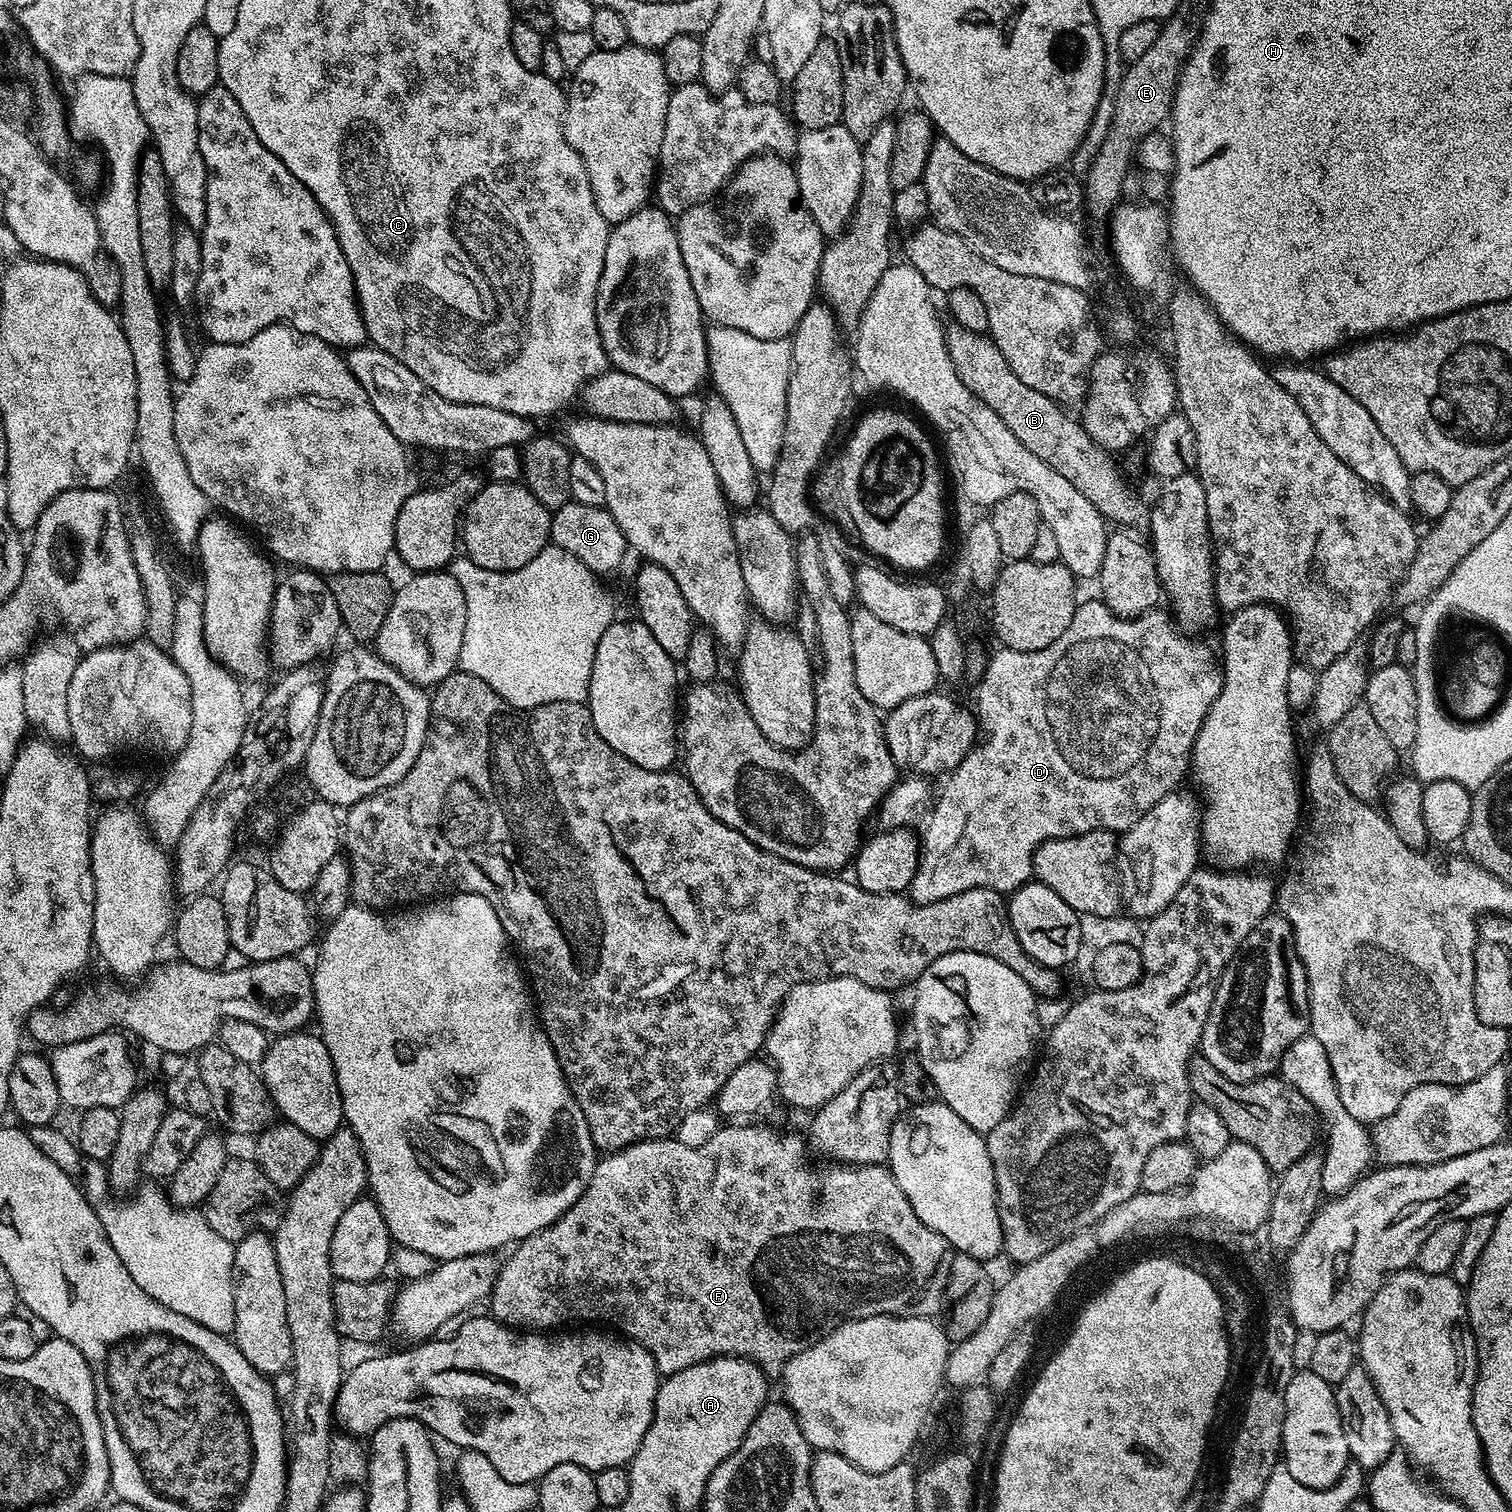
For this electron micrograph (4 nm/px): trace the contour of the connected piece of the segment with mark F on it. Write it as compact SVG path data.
M756 1122L729 1123L732 1124L729 1128L718 1129L713 1136L706 1137L701 1144L683 1144L682 1141L676 1140L677 1138L642 1140L630 1145L628 1148L609 1152L603 1158L597 1159L594 1166L594 1174L590 1174L590 1182L586 1186L586 1190L582 1190L582 1198L578 1198L578 1202L574 1202L574 1206L570 1206L570 1210L566 1210L566 1214L562 1214L562 1218L558 1218L550 1226L538 1230L538 1234L530 1234L530 1238L519 1241L511 1249L511 1252L513 1251L512 1257L508 1261L505 1259L501 1263L500 1271L496 1274L496 1281L492 1287L492 1295L490 1297L490 1305L492 1304L490 1315L492 1319L499 1320L501 1324L507 1324L508 1327L517 1330L552 1330L548 1328L556 1328L559 1324L568 1324L571 1320L597 1320L600 1324L609 1324L610 1327L617 1328L617 1330L612 1330L642 1345L652 1355L661 1377L673 1376L678 1370L686 1370L698 1362L706 1362L712 1359L713 1356L741 1356L747 1360L753 1360L763 1370L765 1376L775 1378L775 1376L779 1377L783 1373L786 1362L791 1356L798 1354L802 1350L806 1350L814 1342L818 1342L823 1336L833 1332L839 1324L845 1324L847 1320L857 1320L858 1318L866 1318L867 1316L935 1317L937 1315L935 1312L939 1308L941 1311L946 1304L944 1292L948 1288L950 1245L946 1242L946 1238L942 1238L942 1234L930 1230L930 1226L926 1226L926 1222L922 1222L922 1218L918 1218L918 1214L914 1214L914 1206L910 1206L910 1202L906 1198L902 1186L898 1186L892 1169L884 1164L857 1164L855 1166L828 1166L832 1168L824 1168L819 1172L818 1169L811 1168L808 1165L807 1158L804 1157L804 1144L806 1148L805 1137L803 1140L800 1136L779 1136L774 1129L767 1128L764 1124L752 1123Z

